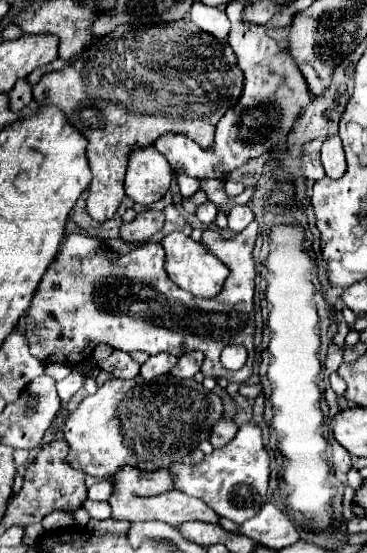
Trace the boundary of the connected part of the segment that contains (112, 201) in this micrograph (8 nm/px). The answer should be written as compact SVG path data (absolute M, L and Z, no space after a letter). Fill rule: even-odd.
M184 18L184 20L176 20L176 22L156 24L156 26L146 28L146 30L126 30L124 26L118 26L112 34L102 36L100 42L90 44L90 46L80 54L80 58L78 58L72 66L68 66L68 68L64 68L64 70L58 70L58 72L48 72L48 74L44 74L44 76L40 78L40 82L34 86L34 100L36 100L36 104L40 104L40 106L56 106L56 108L60 108L60 110L66 114L68 122L88 140L86 156L88 156L88 164L90 164L90 170L92 170L92 182L90 182L90 186L88 186L86 210L88 210L88 214L90 214L92 220L96 220L96 222L106 222L106 220L110 220L110 218L116 214L120 202L122 202L124 196L126 196L126 194L124 194L124 172L126 172L126 164L128 164L128 154L130 154L130 150L132 150L136 144L154 142L154 140L156 140L160 134L164 134L164 132L182 132L182 134L192 136L202 148L208 150L208 148L212 146L214 126L216 126L216 122L218 122L218 120L216 120L216 114L220 116L220 110L222 110L222 114L224 114L224 108L232 106L232 104L240 98L240 92L242 92L242 72L238 70L236 56L234 56L234 52L230 50L230 46L228 46L226 42L220 42L220 40L216 40L214 36L202 32L192 20ZM198 104L200 104L200 108L202 108L202 114L206 114L208 118L202 116L202 120L194 120L194 112L198 114Z

